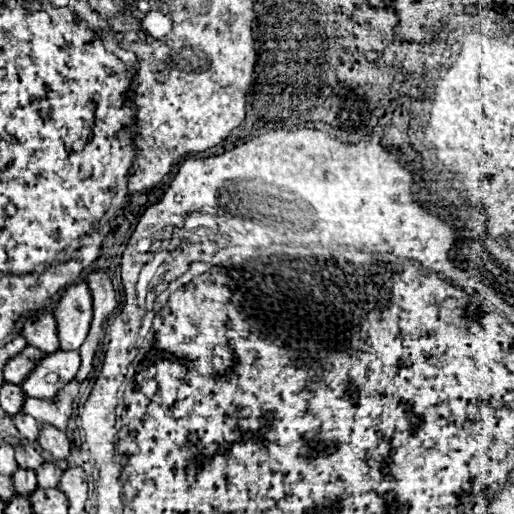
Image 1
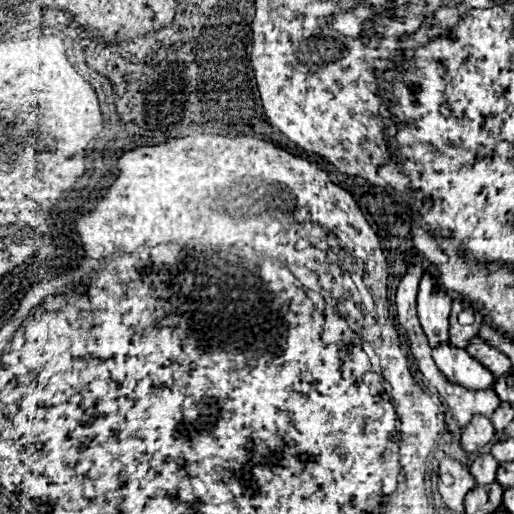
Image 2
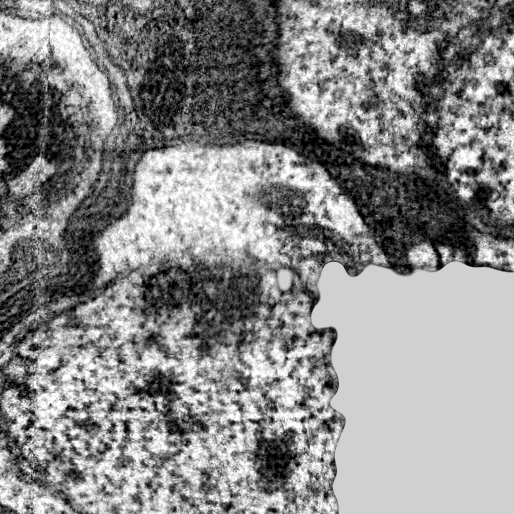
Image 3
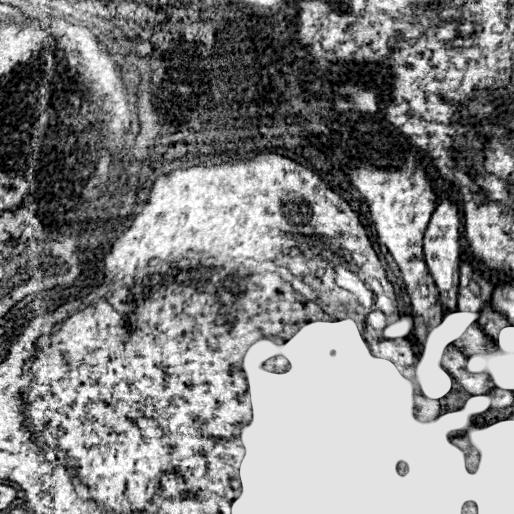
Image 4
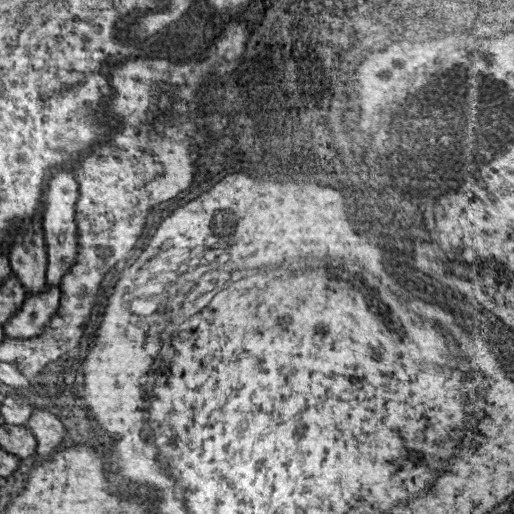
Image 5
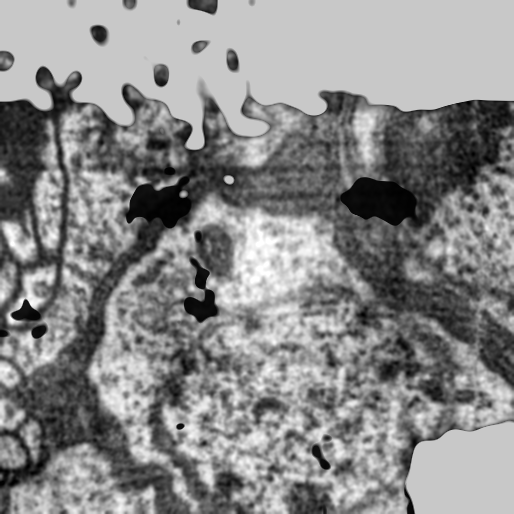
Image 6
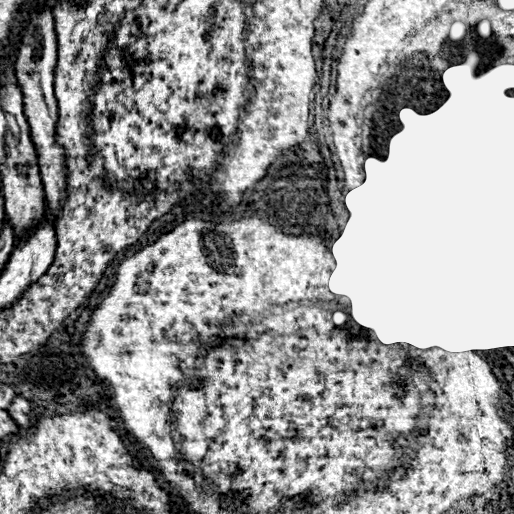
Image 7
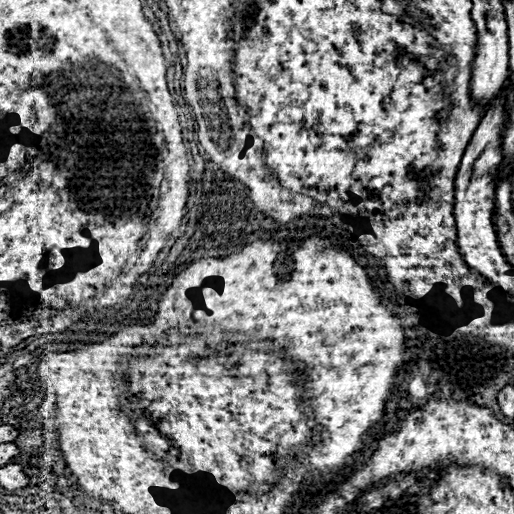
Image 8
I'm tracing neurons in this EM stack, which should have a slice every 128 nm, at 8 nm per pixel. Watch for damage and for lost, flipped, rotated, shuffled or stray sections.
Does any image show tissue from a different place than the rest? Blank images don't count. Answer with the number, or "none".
none

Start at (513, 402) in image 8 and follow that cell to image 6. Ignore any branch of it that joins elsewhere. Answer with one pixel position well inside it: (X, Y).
(31, 435)

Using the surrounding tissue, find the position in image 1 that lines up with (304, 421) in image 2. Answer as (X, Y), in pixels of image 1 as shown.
(214, 414)

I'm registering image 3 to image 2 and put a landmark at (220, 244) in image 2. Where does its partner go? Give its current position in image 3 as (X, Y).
(215, 246)

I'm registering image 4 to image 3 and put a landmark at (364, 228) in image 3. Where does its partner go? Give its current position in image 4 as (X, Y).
(360, 227)

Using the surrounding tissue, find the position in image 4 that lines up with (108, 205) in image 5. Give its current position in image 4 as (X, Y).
(408, 200)

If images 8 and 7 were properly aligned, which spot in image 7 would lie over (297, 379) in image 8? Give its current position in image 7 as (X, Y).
(213, 371)

